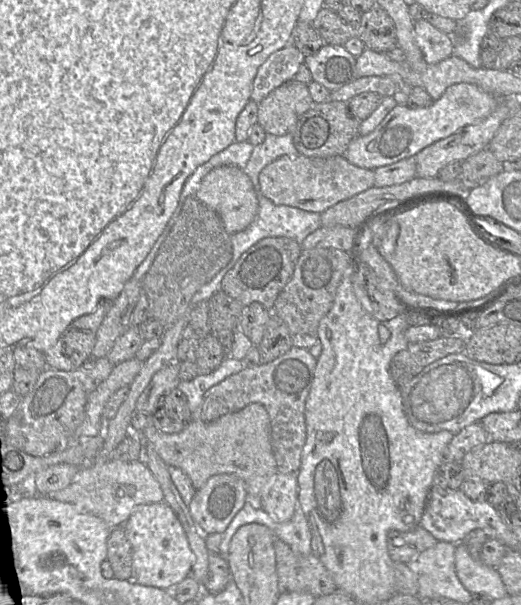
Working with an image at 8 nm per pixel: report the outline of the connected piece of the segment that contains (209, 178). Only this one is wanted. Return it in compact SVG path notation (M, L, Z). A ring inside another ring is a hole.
M232 165L219 166L208 172L203 177L195 197L218 214L230 235L245 230L258 212L258 199L250 178L243 170Z

